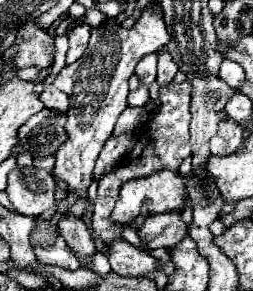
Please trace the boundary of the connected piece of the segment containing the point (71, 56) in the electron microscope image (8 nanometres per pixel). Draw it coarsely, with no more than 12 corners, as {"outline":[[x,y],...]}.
{"outline":[[81,23],[69,32],[67,64],[81,58],[91,26]]}

